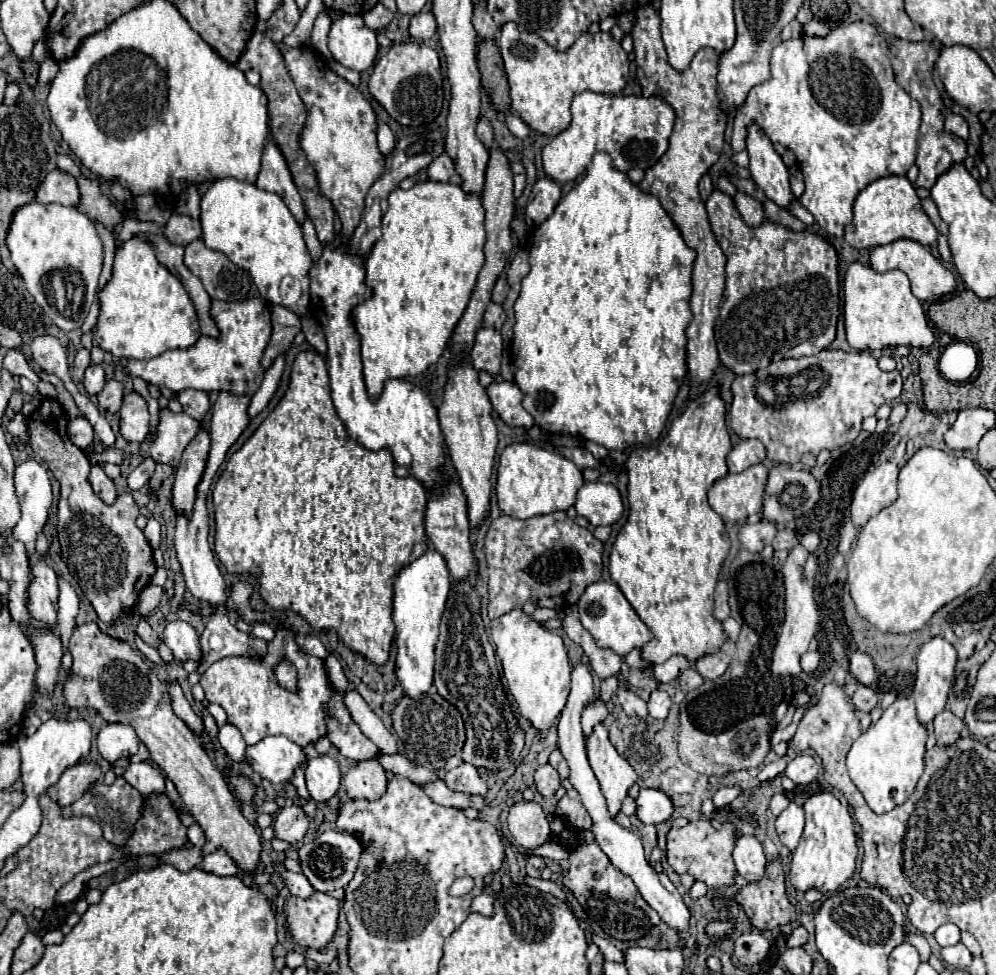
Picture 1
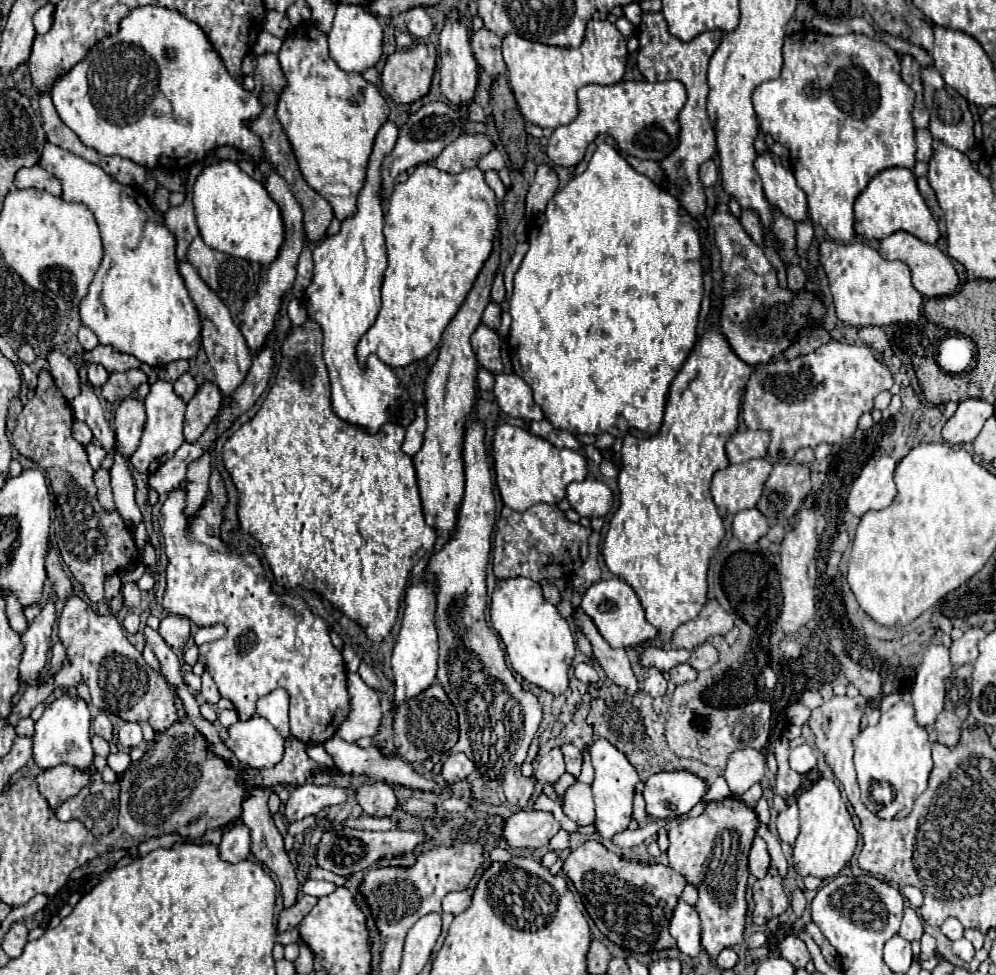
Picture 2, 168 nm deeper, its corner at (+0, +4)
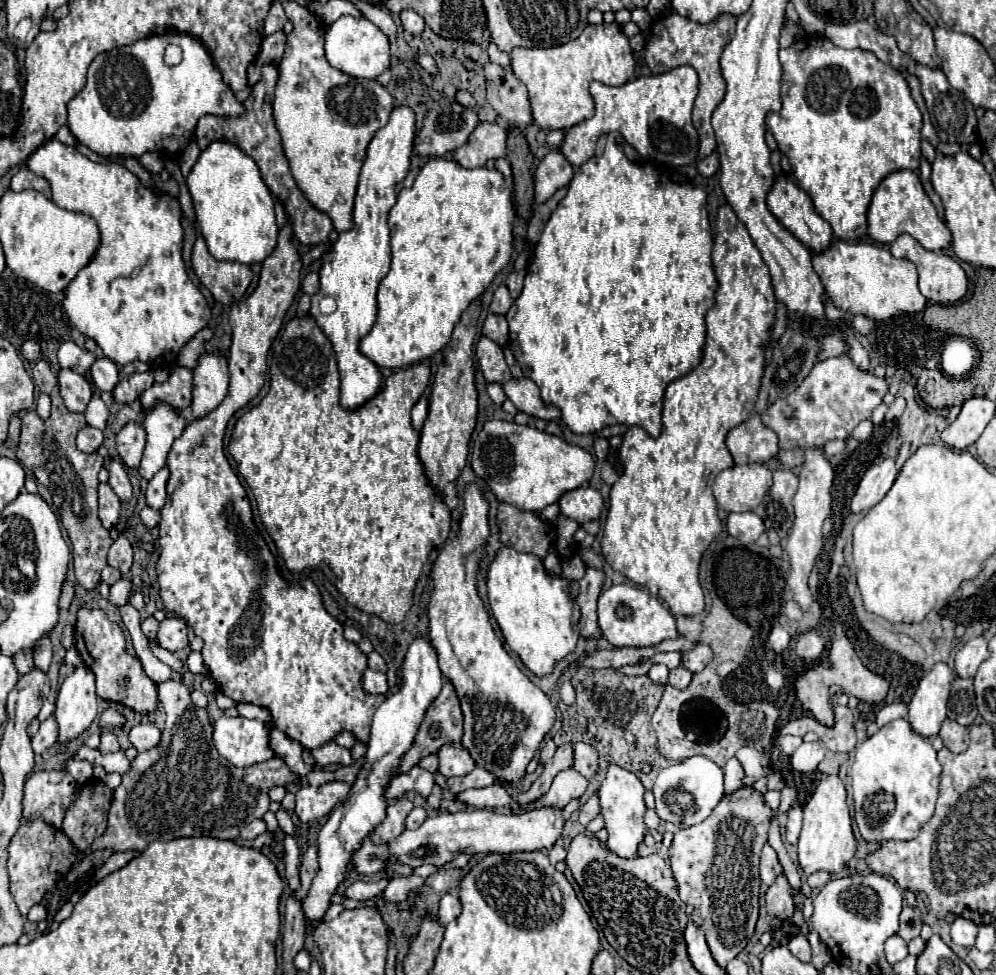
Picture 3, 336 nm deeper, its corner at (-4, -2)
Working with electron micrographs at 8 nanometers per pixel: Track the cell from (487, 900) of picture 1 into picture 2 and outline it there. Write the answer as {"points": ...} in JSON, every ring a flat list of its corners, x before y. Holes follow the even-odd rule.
{"points":[[450,892,442,900,442,910,450,914,460,914,470,906,470,894,466,892]]}

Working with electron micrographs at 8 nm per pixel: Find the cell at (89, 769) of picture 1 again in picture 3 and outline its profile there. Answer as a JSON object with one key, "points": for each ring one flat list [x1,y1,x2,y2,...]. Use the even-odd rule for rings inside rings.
{"points":[[66,770,34,772,24,786,24,816,42,818,60,828,74,792,76,780]]}

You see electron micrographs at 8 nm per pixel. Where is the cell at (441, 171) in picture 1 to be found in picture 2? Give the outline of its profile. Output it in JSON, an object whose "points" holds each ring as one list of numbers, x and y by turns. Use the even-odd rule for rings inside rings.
{"points":[[462,132,450,146,442,150,442,154,436,158,436,168,456,174,468,168,474,168,478,160,494,150,492,140,486,134,470,134]]}

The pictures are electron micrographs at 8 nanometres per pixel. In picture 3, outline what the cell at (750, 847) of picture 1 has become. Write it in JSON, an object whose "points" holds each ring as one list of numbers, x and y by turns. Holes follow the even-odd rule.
{"points":[[766,844,762,848,762,858,760,858,760,880,766,886,770,886,778,874,782,874,782,866,778,864,774,848,770,844]]}

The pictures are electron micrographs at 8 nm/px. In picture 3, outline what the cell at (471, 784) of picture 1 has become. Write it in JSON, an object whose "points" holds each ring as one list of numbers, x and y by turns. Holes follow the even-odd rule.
{"points":[[442,746,438,760,440,760,438,772,446,778,466,776,474,770,474,762,472,762,468,750,464,750,462,746]]}

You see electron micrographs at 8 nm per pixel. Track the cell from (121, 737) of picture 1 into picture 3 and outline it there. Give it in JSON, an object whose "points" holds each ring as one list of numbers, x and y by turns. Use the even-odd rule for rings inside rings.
{"points":[[138,724,130,730,130,742,136,750,148,750,152,746,156,746,156,742,160,740,160,730,154,724]]}

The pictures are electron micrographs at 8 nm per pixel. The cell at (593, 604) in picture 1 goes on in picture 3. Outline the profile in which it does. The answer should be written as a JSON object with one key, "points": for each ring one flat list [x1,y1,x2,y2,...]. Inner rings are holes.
{"points":[[632,584,610,586,598,598,598,624,602,636,612,646,654,646,662,640,676,638,676,618,668,612,668,608,656,600,648,590]]}

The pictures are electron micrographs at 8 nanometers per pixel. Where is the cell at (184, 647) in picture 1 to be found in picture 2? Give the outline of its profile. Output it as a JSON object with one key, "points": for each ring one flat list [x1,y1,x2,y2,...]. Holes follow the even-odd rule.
{"points":[[166,616,160,622,158,634,174,648,174,650,182,650,190,638,190,622,182,616]]}

